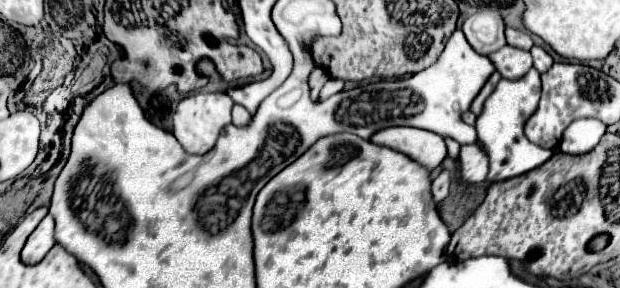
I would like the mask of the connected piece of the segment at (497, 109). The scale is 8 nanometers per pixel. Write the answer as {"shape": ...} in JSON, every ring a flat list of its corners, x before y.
{"shape":[[530,69,522,79,516,79,516,81,500,79,494,93,486,99,484,111,476,119,476,131,478,131,478,139,484,143,488,151,488,159,490,159,488,181,490,183,528,173,552,157,552,151,542,149,524,137,524,123,536,111,538,101,540,101,540,91,542,91,540,73,536,69]]}

